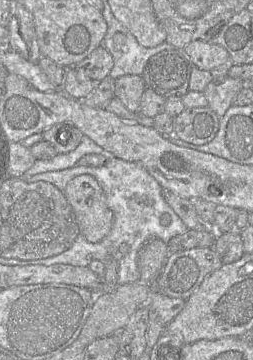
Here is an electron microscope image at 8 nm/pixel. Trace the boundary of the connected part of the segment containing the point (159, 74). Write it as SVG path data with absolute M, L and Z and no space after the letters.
M183 49L165 50L151 57L144 69L142 77L146 87L151 88L165 99L183 97L189 91L189 82L193 63Z

